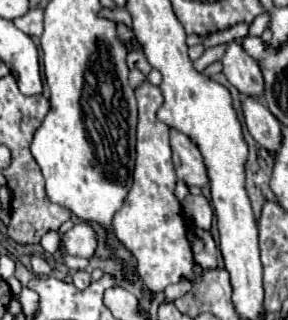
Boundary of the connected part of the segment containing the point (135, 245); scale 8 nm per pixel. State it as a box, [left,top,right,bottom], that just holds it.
[113,81,199,293]

